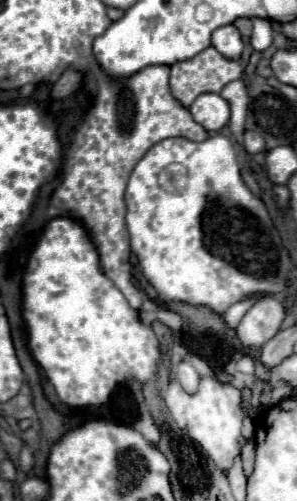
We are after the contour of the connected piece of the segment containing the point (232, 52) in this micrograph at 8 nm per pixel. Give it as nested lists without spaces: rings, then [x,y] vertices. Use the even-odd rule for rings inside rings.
[[[223,25],[223,27],[215,29],[211,43],[227,59],[239,59],[241,57],[243,41],[241,41],[241,33],[237,31],[235,25]]]

